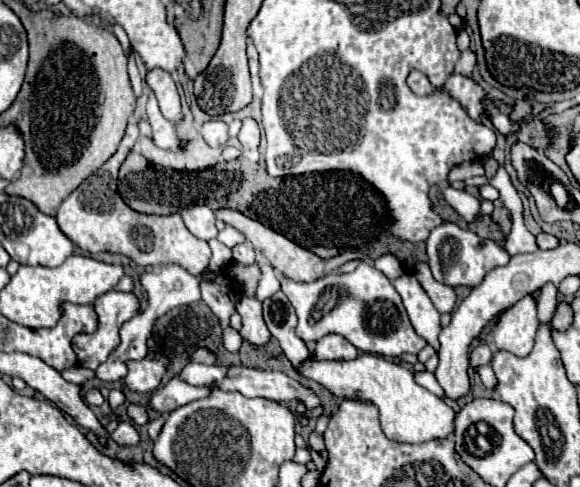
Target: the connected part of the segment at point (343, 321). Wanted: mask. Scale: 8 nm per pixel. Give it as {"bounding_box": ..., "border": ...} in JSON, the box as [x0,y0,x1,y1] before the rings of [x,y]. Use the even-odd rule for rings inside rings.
{"bounding_box":[281,263,425,357],"border":[[[359,263],[353,273],[329,273],[313,283],[297,283],[281,277],[281,291],[293,303],[299,325],[299,339],[317,341],[327,333],[339,333],[365,353],[381,357],[399,357],[403,353],[419,353],[425,339],[415,333],[399,293],[391,281],[369,263]]]}

